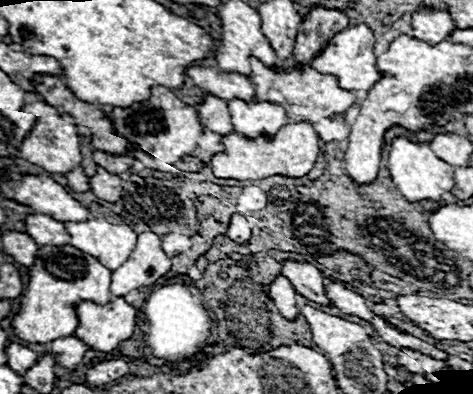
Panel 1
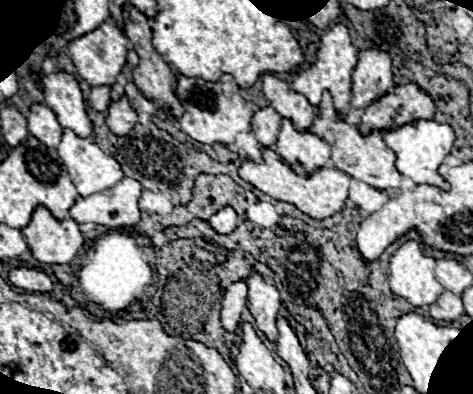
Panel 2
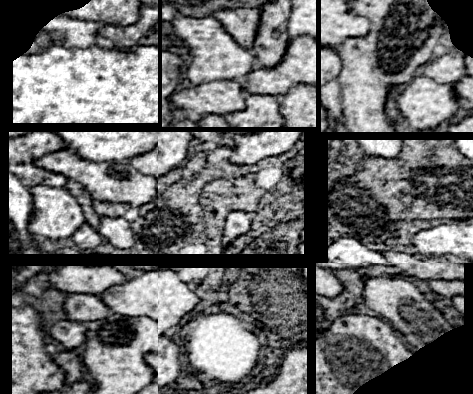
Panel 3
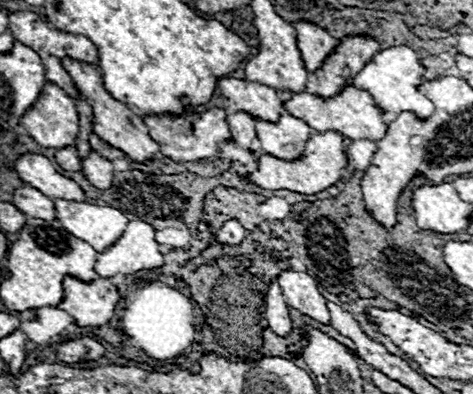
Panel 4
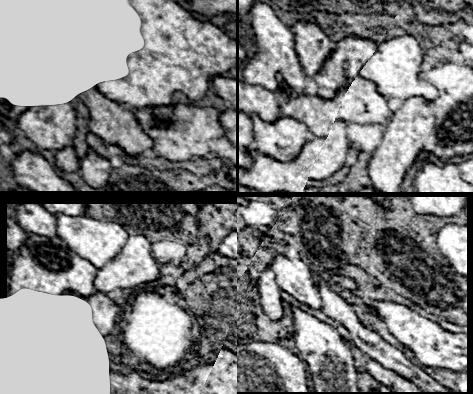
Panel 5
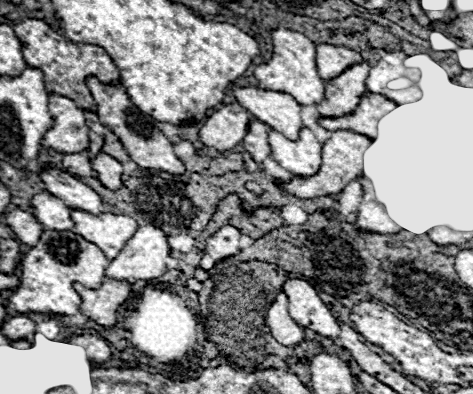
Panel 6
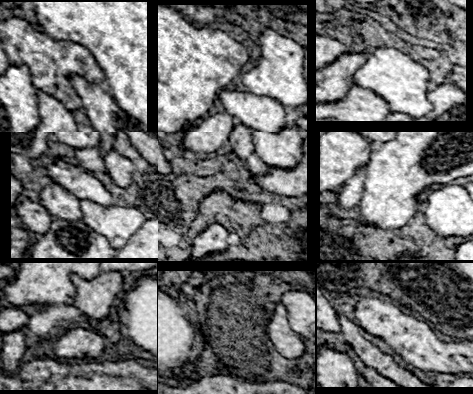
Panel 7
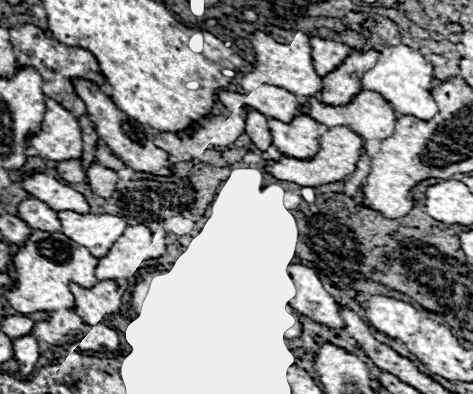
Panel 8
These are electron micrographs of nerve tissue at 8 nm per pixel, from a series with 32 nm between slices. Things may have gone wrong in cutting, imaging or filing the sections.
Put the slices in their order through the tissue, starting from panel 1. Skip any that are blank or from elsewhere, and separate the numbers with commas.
1, 2, 5, 4, 3, 8, 7, 6

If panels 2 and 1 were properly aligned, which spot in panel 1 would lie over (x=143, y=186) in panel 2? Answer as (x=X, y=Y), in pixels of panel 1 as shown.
(x=162, y=234)

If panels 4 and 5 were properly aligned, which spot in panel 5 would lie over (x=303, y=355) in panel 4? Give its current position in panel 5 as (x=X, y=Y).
(x=297, y=344)

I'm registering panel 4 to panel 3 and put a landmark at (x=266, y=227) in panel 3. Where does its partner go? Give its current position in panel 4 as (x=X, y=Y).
(x=255, y=252)

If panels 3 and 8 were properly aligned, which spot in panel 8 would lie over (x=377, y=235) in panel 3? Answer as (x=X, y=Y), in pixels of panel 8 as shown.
(x=338, y=279)

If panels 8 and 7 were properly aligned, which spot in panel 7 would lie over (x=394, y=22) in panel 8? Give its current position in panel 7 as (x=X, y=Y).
(x=385, y=24)

